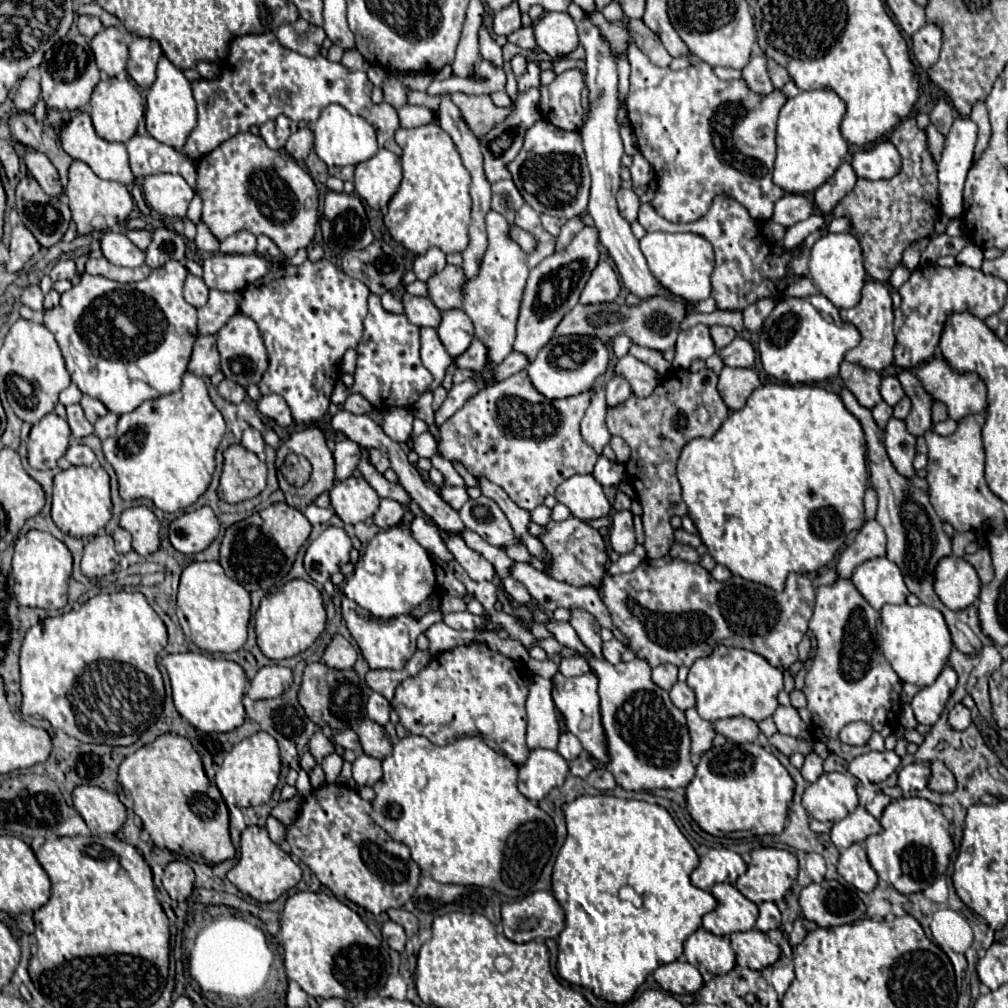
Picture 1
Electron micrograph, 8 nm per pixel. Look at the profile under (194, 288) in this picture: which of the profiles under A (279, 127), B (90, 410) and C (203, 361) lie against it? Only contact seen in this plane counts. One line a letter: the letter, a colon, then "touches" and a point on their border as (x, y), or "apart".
A: apart
B: apart
C: apart

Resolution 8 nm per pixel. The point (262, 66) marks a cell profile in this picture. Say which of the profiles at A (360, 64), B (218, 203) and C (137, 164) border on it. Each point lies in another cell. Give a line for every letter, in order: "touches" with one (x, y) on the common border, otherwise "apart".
A: touches (351, 71)
B: touches (221, 143)
C: touches (185, 156)

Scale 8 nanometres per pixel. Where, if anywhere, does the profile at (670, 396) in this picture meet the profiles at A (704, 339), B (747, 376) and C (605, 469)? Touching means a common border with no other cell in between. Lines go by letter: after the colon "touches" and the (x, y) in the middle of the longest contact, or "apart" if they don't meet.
A: touches (680, 367)
B: touches (720, 395)
C: touches (624, 471)

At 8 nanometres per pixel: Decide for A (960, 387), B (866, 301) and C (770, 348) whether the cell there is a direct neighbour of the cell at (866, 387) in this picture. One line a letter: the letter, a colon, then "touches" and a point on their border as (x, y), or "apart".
A: apart
B: touches (864, 367)
C: touches (839, 368)

